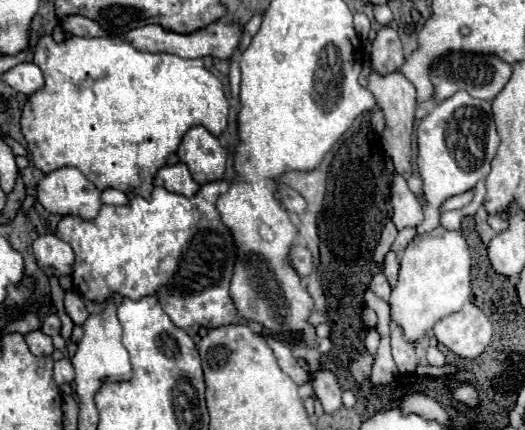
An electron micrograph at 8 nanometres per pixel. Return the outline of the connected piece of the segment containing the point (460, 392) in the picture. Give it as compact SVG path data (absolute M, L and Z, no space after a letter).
M458 384L454 388L454 398L460 400L460 402L464 402L464 404L468 404L468 406L474 406L478 402L476 390L472 386L468 386L468 384Z

